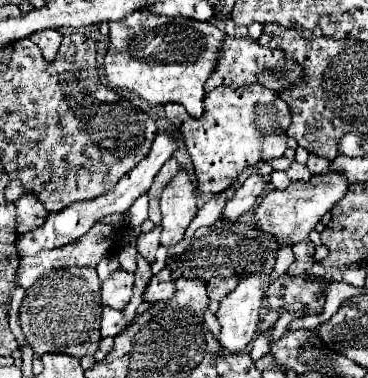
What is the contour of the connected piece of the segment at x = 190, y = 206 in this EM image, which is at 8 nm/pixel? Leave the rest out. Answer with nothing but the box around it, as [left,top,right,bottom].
[161,170,197,248]

